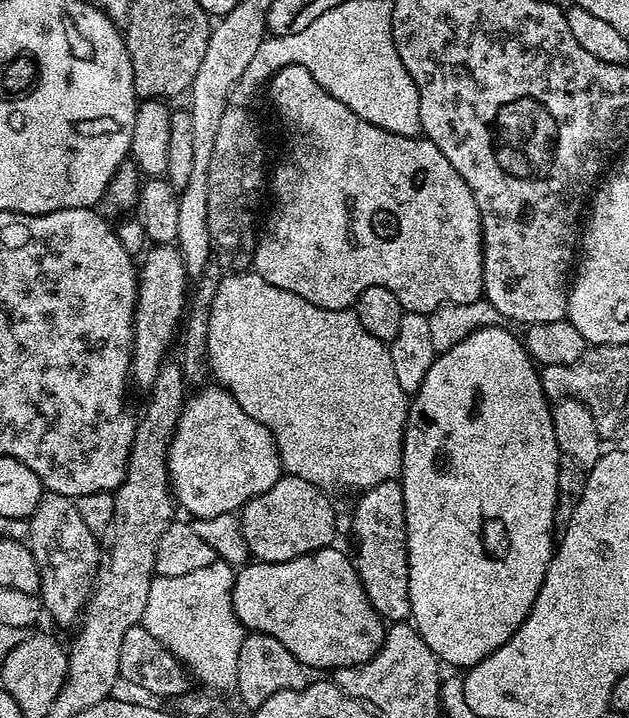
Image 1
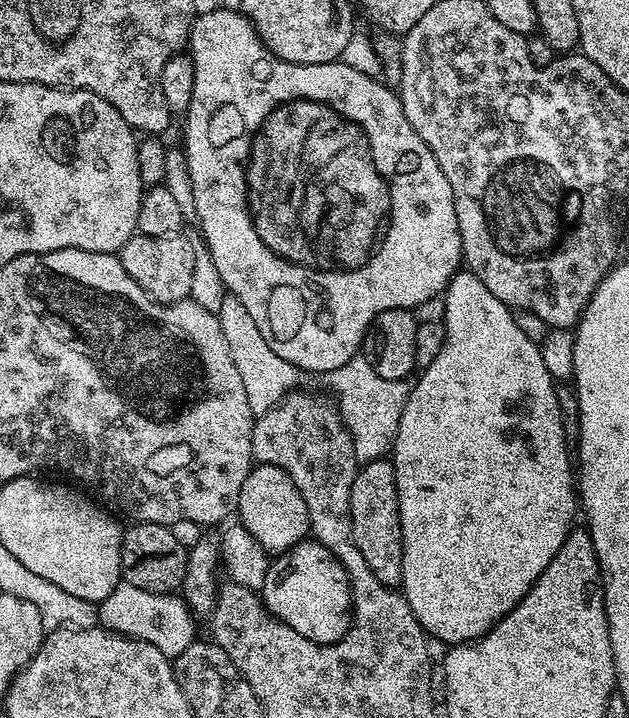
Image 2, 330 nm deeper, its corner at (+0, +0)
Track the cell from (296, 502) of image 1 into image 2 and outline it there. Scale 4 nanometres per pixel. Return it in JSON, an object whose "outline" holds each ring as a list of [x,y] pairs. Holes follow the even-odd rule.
{"outline":[[[259,464],[248,471],[246,482],[242,482],[240,497],[236,503],[239,523],[270,554],[279,554],[293,548],[298,541],[309,535],[306,503],[290,474],[277,465]]]}

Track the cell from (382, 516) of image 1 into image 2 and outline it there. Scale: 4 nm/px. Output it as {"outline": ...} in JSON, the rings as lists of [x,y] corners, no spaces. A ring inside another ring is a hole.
{"outline":[[[391,459],[370,460],[359,465],[350,486],[350,514],[352,515],[352,541],[358,546],[366,566],[374,570],[374,578],[387,588],[399,589],[402,578],[402,526],[398,510],[398,486]]]}

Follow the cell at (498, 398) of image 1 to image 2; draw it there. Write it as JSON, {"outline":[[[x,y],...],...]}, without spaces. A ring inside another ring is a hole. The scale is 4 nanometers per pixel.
{"outline":[[[467,270],[457,271],[456,275],[448,283],[446,291],[443,293],[444,298],[444,329],[446,330],[446,342],[442,346],[442,351],[438,353],[438,358],[434,358],[434,362],[430,362],[430,366],[426,366],[415,377],[412,384],[412,393],[406,402],[406,410],[402,410],[402,422],[398,422],[398,434],[396,440],[392,443],[392,451],[390,459],[394,466],[394,474],[396,475],[396,485],[398,486],[398,510],[400,511],[400,525],[402,526],[402,578],[404,579],[402,591],[406,602],[410,606],[410,610],[414,610],[414,618],[418,618],[418,622],[424,628],[425,633],[434,639],[440,639],[446,645],[455,646],[457,644],[467,644],[475,642],[481,636],[486,636],[491,628],[495,628],[499,620],[503,620],[506,614],[510,614],[522,602],[522,598],[528,595],[529,590],[534,586],[534,582],[538,582],[538,578],[546,570],[546,566],[552,564],[554,554],[558,554],[558,550],[562,546],[562,542],[568,540],[568,533],[573,531],[574,524],[572,519],[578,516],[578,488],[574,483],[574,464],[568,461],[568,452],[570,446],[564,441],[564,431],[562,430],[562,418],[560,417],[560,407],[558,406],[558,398],[556,397],[557,381],[552,379],[550,370],[546,370],[546,362],[542,362],[542,354],[540,353],[540,345],[534,343],[530,338],[526,338],[526,334],[522,334],[518,322],[514,315],[513,309],[509,308],[498,298],[494,298],[494,294],[490,294],[490,290],[486,290],[486,286],[482,286],[482,282],[476,275]]]}

